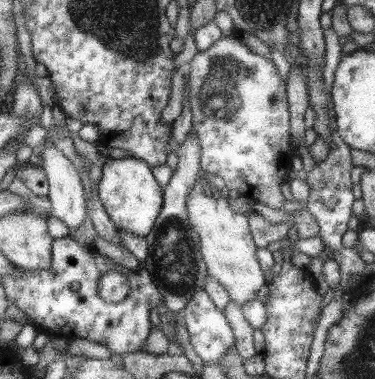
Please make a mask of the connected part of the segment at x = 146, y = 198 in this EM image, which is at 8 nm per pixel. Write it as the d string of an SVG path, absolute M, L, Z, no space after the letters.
M134 157L108 159L103 163L102 176L98 183L98 196L108 217L117 230L147 238L162 212L163 188L154 180L145 160Z

